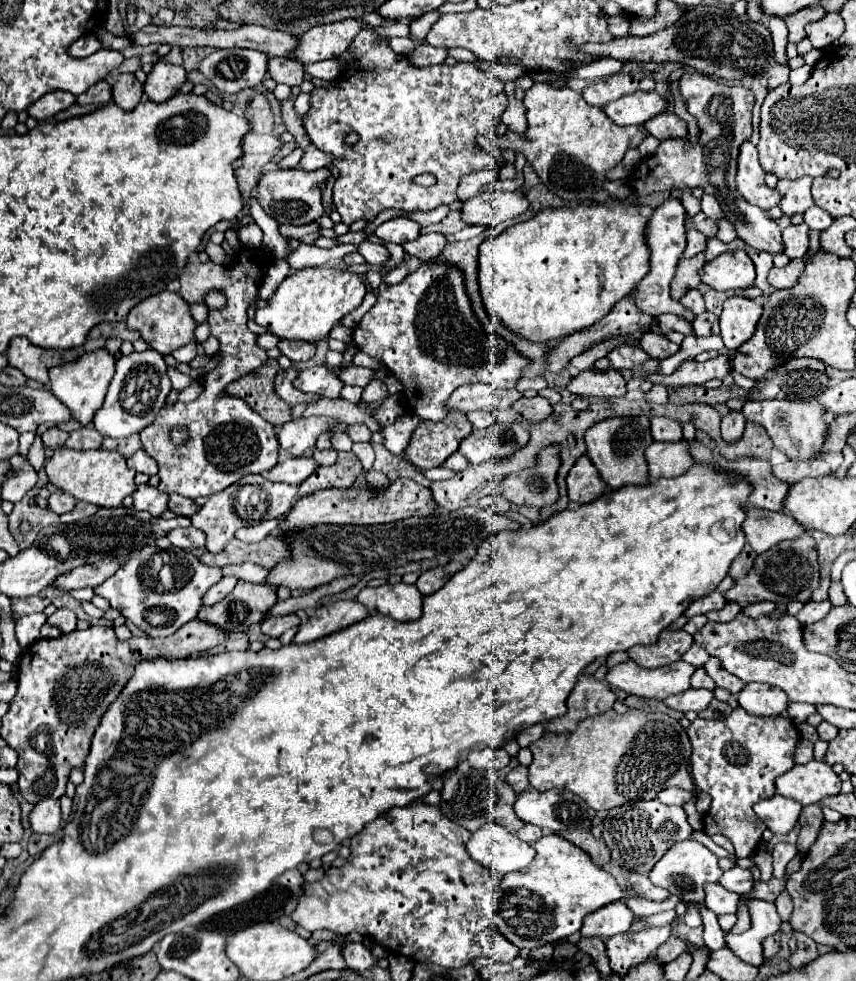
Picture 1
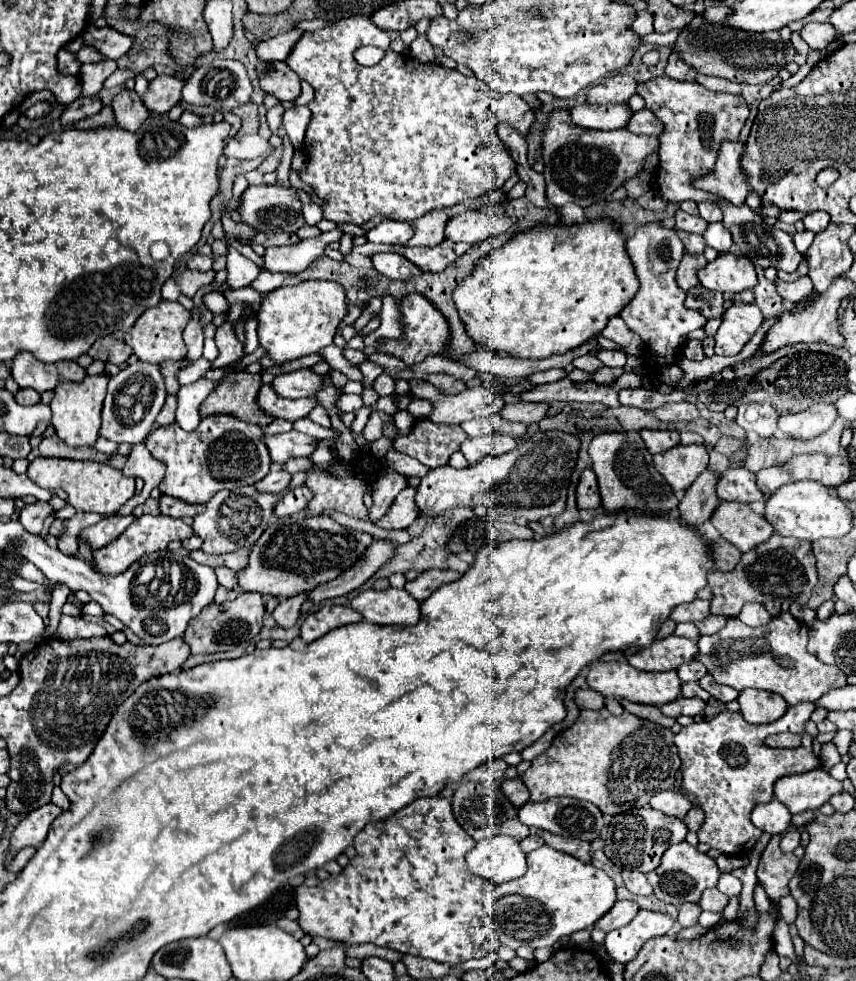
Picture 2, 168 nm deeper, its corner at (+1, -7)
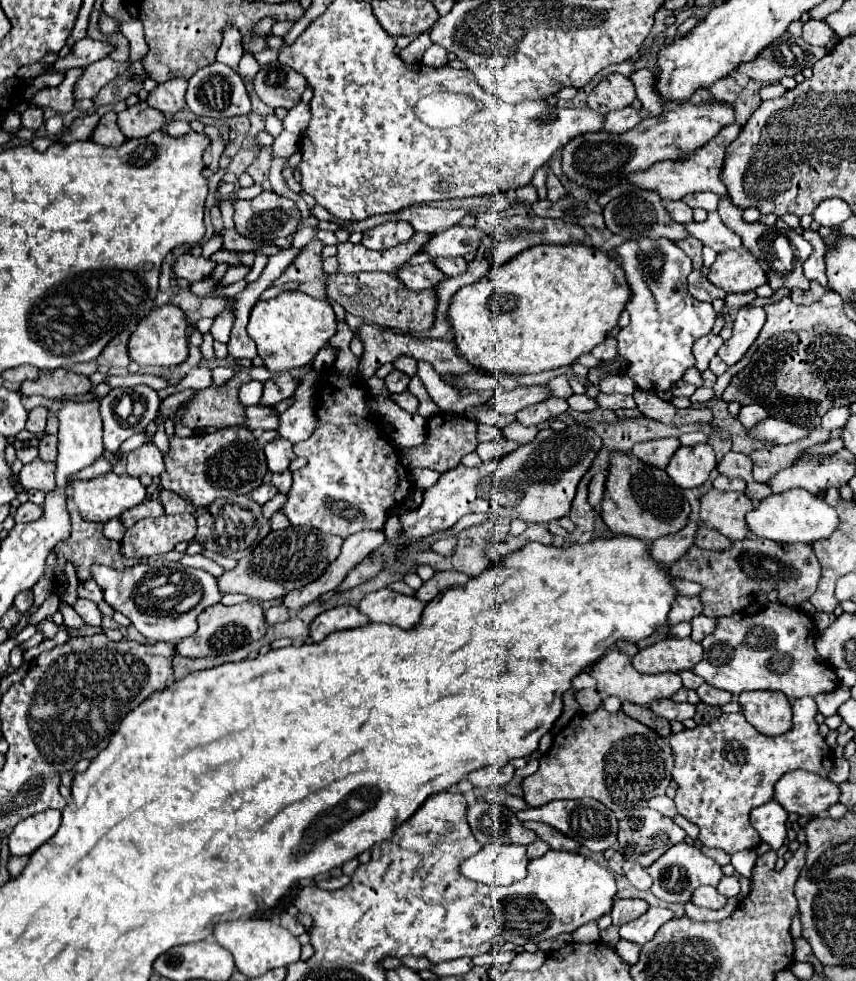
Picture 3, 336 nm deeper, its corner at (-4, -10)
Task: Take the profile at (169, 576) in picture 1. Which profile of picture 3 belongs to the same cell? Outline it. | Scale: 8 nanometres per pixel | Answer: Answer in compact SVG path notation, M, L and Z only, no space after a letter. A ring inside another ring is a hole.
M141 562L139 566L125 568L123 572L111 570L107 566L91 568L93 580L103 588L105 602L117 612L125 614L133 626L151 642L171 642L177 644L185 636L197 630L197 616L221 600L217 588L217 578L205 570L185 568L179 562L167 562L165 566L153 566ZM181 604L187 604L185 608Z

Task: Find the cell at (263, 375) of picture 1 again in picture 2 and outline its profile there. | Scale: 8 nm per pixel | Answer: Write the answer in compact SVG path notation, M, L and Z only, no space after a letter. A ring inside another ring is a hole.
M238 371L230 377L226 377L212 395L206 397L206 401L200 405L200 415L234 415L242 421L266 427L274 421L272 415L268 415L258 405L258 393L262 387L262 379L258 373Z

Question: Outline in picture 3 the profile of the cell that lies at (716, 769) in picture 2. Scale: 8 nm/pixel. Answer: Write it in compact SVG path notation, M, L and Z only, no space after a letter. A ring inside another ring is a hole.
M803 696L803 698L793 700L793 728L775 738L759 734L745 720L745 716L741 712L721 714L717 720L713 720L705 726L695 726L693 730L685 728L683 732L669 736L671 754L675 760L671 776L679 786L677 794L675 794L675 804L677 804L677 810L681 816L685 816L687 820L691 820L693 824L699 826L699 830L701 830L699 840L703 842L703 846L721 848L727 854L757 848L761 838L755 832L755 828L751 828L751 824L749 824L749 812L755 806L767 804L773 798L775 782L791 770L807 770L807 772L813 772L819 776L829 774L829 770L835 764L835 758L833 758L833 750L827 746L825 738L819 734L815 714L817 714L815 700L809 696Z

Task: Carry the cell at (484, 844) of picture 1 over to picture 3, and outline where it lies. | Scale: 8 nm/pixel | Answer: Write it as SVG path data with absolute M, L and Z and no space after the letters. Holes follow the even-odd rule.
M491 842L461 864L461 874L489 886L509 886L527 876L525 846Z

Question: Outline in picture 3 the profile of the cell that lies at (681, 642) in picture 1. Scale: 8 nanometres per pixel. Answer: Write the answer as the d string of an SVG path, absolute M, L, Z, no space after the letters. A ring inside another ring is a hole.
M665 638L633 656L633 666L643 674L691 670L703 658L703 648L691 638Z

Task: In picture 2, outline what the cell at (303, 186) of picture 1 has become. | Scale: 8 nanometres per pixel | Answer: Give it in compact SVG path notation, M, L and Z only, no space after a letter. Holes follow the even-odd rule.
M260 185L242 195L242 221L258 231L296 233L304 225L302 201L294 187Z

